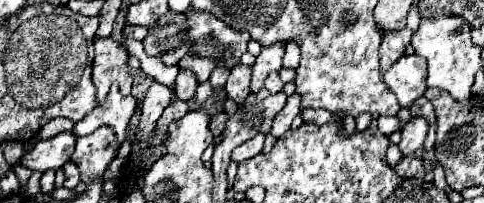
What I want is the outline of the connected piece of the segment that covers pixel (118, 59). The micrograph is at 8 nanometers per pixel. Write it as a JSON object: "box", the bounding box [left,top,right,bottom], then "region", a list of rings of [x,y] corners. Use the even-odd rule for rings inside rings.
{"box":[92,38,132,104],"region":[[[96,38],[96,56],[92,64],[92,82],[96,86],[96,102],[102,104],[114,82],[118,82],[120,94],[128,96],[132,76],[128,72],[128,52],[110,38]]]}

